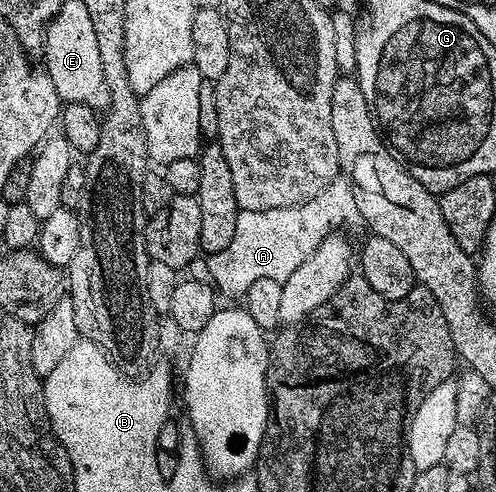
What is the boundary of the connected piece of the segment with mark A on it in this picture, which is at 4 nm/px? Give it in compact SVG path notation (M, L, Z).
M346 176L335 178L321 195L313 195L297 207L285 207L273 211L240 211L237 227L229 247L210 254L207 260L207 273L212 285L220 294L242 298L249 286L257 279L277 279L284 281L305 259L319 247L326 237L332 236L342 225L351 225L360 220L359 208L355 202L355 187Z

